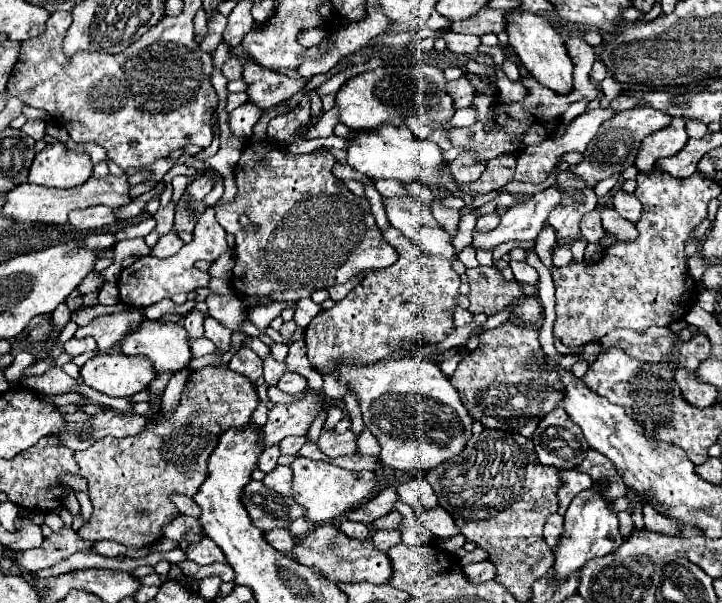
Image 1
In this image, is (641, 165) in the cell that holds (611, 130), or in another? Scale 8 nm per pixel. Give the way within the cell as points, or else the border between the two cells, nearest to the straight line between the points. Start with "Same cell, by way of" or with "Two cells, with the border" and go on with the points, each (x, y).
Two cells, with the border (635, 165), (642, 139), (669, 125), (673, 118)

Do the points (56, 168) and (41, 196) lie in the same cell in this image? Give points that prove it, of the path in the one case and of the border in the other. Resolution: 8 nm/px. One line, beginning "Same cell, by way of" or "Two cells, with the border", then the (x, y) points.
Two cells, with the border (27, 182), (42, 187), (64, 190), (73, 189), (74, 187), (83, 185), (92, 176)

